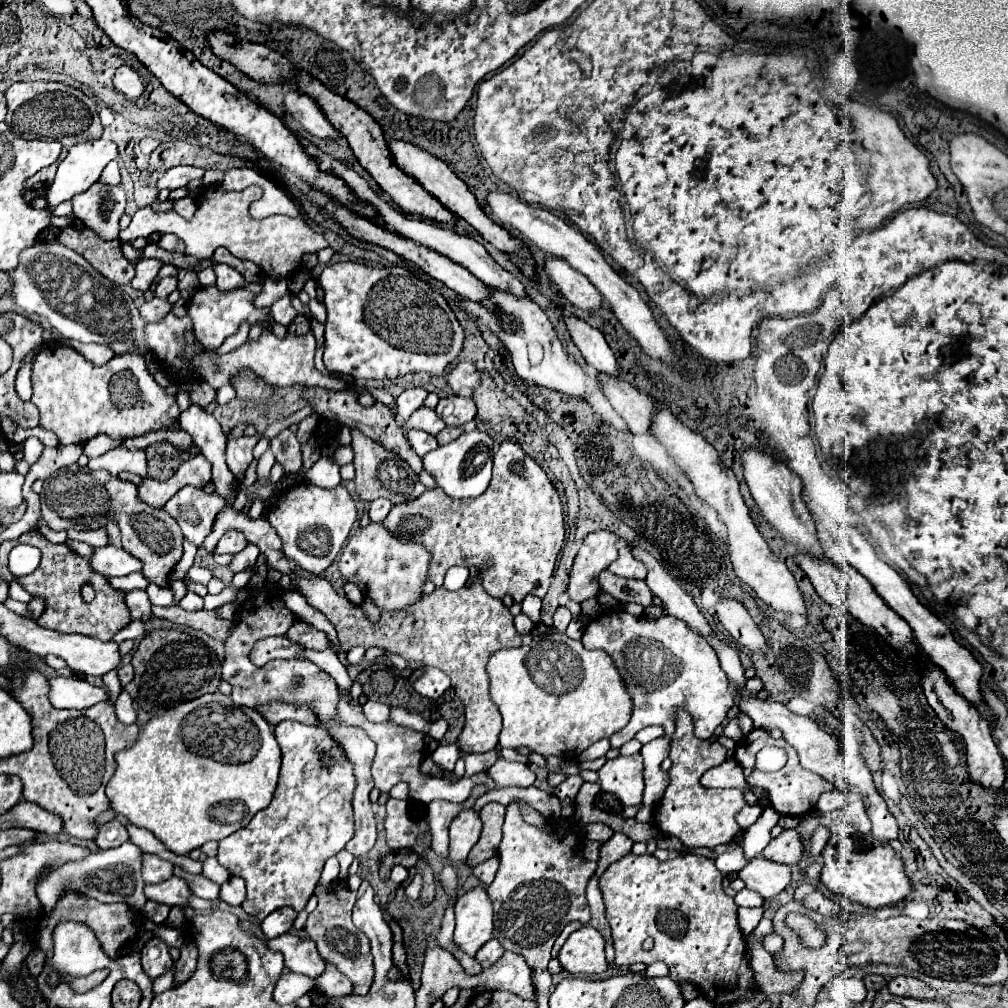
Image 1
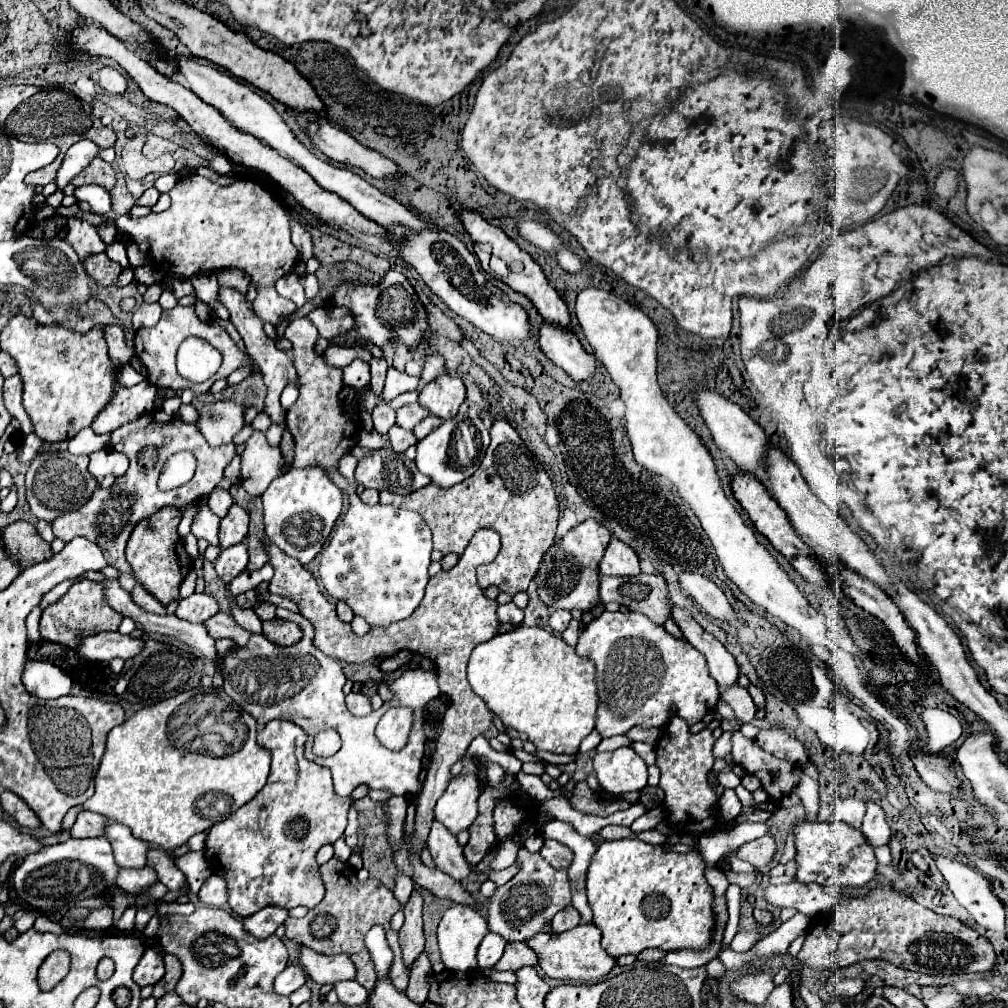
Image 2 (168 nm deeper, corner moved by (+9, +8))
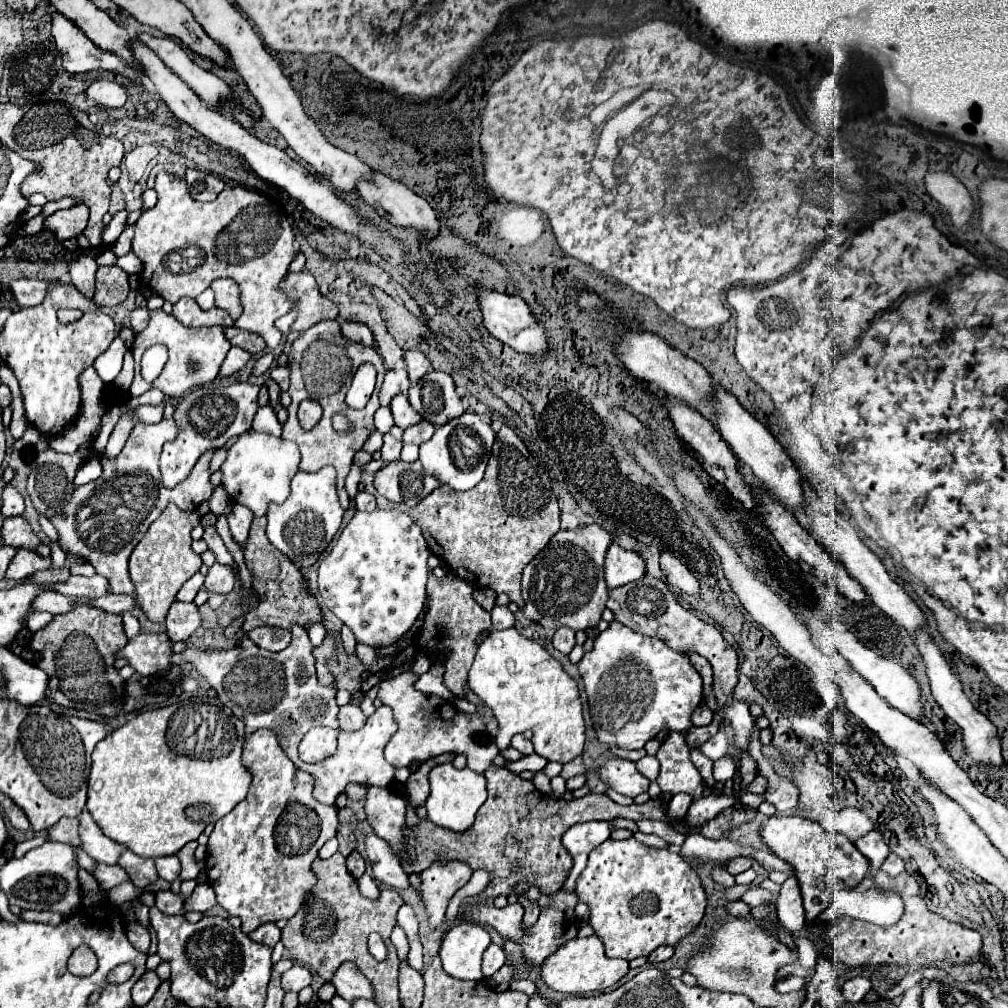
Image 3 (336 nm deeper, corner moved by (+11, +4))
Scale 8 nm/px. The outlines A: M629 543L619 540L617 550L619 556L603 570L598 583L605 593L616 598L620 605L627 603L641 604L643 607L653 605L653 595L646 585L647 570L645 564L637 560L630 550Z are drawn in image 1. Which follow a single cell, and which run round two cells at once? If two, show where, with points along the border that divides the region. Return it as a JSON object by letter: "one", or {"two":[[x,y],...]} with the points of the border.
{"A":{"two":[[606,569],[623,577],[644,580]]}}

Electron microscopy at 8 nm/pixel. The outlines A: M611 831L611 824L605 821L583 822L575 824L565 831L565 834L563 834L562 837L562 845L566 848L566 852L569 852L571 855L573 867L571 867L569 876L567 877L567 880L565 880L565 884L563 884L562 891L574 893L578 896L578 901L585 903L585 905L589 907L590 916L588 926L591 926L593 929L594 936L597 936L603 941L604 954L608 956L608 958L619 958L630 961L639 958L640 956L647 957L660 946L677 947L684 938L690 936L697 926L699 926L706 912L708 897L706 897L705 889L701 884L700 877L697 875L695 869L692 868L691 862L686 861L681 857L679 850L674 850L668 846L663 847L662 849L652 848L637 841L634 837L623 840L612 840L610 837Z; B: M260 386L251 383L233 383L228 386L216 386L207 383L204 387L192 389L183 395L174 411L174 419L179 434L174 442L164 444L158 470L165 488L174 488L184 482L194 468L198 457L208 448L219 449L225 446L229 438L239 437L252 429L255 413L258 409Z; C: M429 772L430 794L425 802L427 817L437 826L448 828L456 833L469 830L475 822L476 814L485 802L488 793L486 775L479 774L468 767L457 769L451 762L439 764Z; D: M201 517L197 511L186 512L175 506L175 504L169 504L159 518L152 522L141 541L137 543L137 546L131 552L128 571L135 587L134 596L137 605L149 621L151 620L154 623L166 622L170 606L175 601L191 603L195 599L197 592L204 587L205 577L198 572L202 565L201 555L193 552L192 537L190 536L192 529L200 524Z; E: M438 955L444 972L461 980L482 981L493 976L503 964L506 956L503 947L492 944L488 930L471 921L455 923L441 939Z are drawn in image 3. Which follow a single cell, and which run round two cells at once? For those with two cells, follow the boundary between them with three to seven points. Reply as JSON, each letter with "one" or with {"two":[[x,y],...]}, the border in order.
{"A":{"two":[[610,837],[599,843],[588,854],[586,864],[576,879],[574,892]]},"B":"one","C":"one","D":{"two":[[197,570],[178,590],[175,596],[176,600]]},"E":{"two":[[490,942],[481,956],[481,972],[485,978]]}}

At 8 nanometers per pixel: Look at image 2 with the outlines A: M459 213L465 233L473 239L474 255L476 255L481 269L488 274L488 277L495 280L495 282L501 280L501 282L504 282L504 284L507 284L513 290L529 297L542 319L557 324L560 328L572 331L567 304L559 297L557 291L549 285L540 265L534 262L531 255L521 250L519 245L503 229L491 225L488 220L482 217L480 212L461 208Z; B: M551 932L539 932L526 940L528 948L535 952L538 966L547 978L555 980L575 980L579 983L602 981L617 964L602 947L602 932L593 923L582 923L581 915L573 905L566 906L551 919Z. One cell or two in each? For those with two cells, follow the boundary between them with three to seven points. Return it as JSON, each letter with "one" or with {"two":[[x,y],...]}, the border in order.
{"A":"one","B":{"two":[[581,923],[561,933],[550,933]]}}

